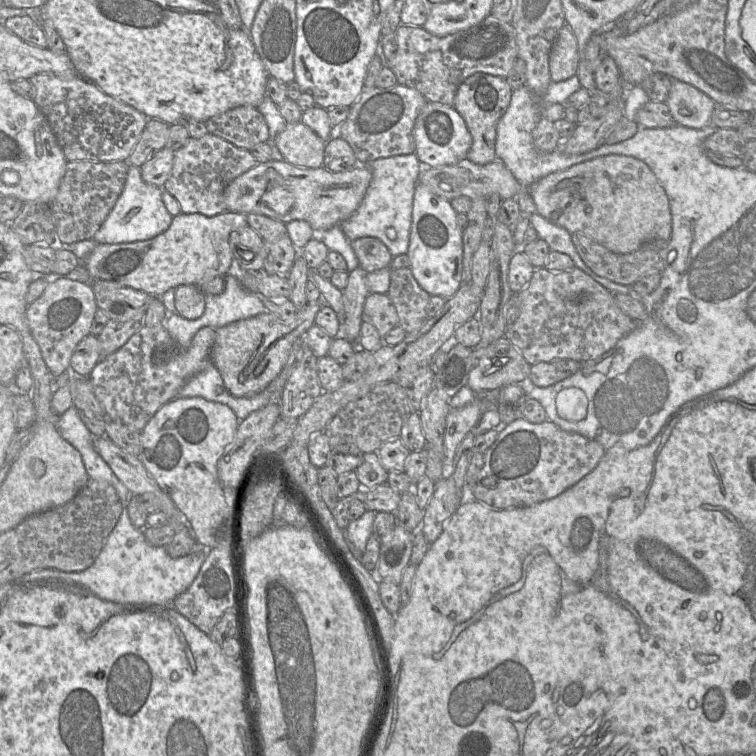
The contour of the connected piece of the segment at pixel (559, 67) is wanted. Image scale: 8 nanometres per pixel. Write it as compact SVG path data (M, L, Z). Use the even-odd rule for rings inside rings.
M564 25L551 49L549 70L552 82L565 81L577 74L579 53L577 40L569 25Z

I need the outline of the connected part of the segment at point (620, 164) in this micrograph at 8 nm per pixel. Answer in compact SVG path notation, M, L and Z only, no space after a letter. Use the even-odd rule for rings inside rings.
M606 155L549 174L528 187L537 213L566 229L583 234L616 254L630 254L644 243L668 241L672 217L667 195L641 160L625 155Z

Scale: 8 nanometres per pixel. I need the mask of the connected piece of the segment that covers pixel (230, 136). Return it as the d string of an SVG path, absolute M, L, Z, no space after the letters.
M239 106L204 123L209 133L249 151L269 139L267 122L255 106Z

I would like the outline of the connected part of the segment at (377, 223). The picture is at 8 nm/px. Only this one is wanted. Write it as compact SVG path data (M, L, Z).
M398 155L380 158L368 164L372 178L358 209L340 225L317 234L329 251L338 252L347 263L347 272L359 267L351 241L364 237L380 240L393 257L408 253L412 224L413 198L422 164L417 155Z

